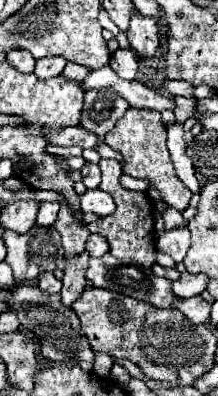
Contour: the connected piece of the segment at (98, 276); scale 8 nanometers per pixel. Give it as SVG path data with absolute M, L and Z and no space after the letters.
M111 254L101 256L101 258L91 258L89 260L89 268L85 272L85 280L91 282L95 288L105 288L105 290L115 290L119 294L143 300L143 302L151 302L157 304L159 308L171 308L171 300L175 300L175 294L171 292L171 282L167 278L159 278L155 274L149 272L149 268L139 268L139 264L131 262L121 262L117 258L113 258Z

